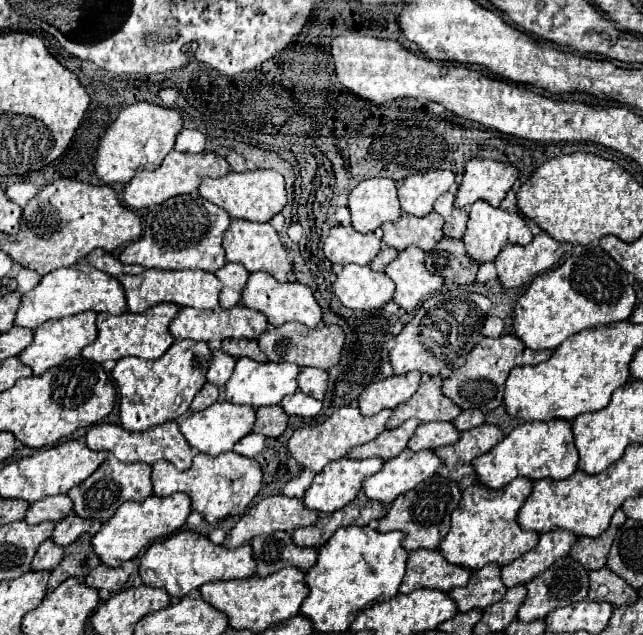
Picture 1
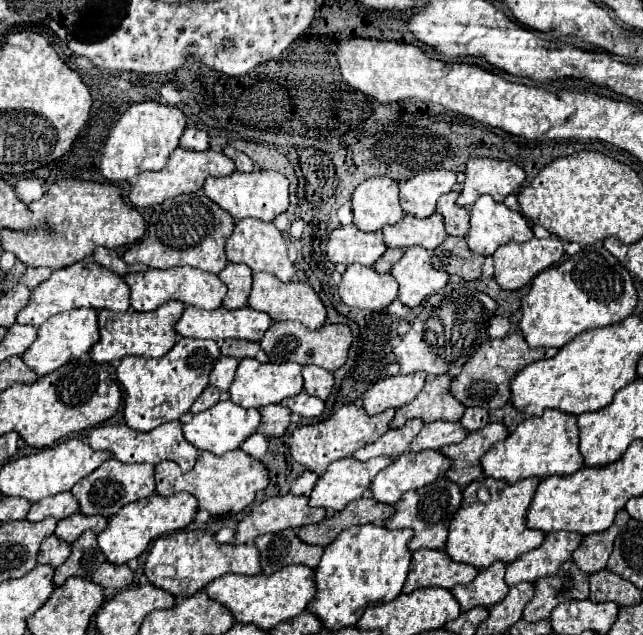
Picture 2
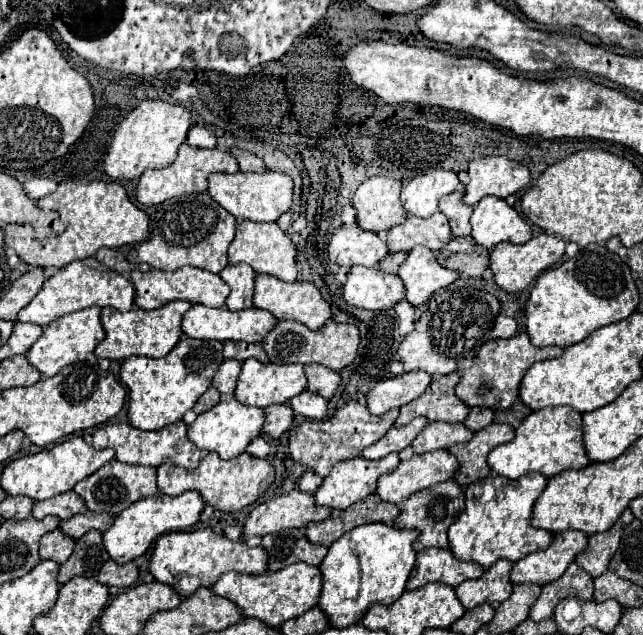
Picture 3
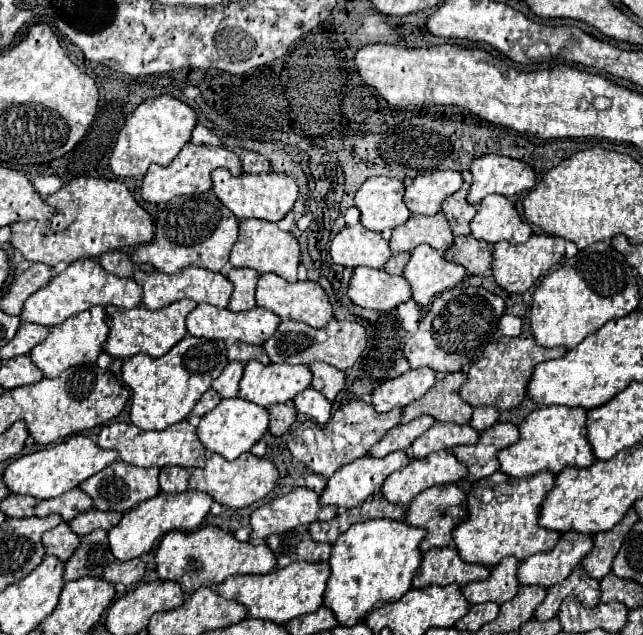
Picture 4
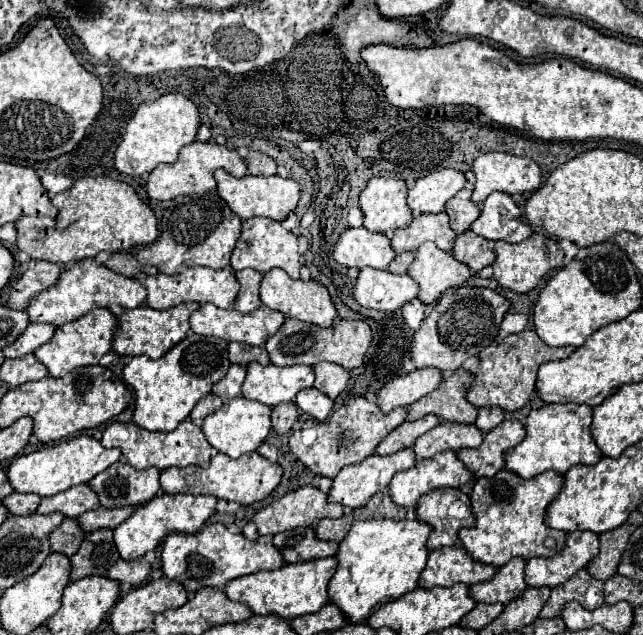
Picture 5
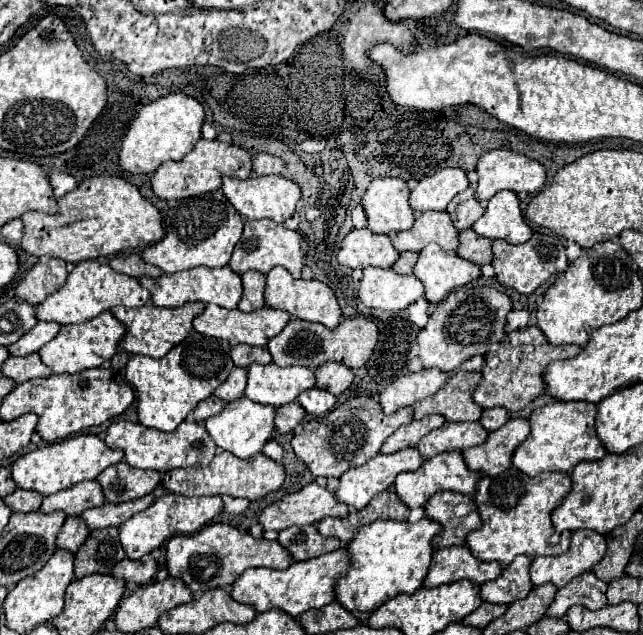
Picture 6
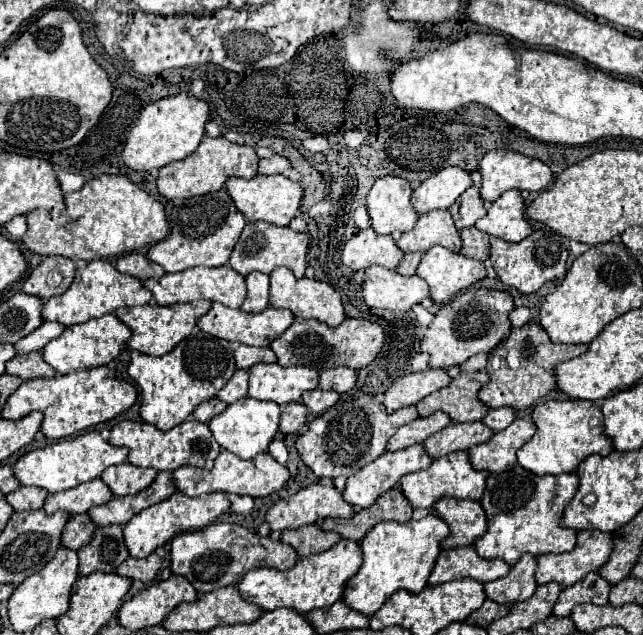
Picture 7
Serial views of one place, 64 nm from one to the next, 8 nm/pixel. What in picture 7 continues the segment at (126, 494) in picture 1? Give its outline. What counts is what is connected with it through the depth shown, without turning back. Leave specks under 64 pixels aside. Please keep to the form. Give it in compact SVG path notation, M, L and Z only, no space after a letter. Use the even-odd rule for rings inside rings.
M124 462L118 466L110 466L102 474L102 480L110 486L114 496L126 496L126 494L136 494L146 486L150 486L156 474L158 472L154 468L138 468L134 464Z

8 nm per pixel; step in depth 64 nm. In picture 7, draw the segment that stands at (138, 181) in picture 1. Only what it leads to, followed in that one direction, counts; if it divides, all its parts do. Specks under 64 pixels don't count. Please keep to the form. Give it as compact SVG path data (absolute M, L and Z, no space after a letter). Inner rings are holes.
M204 136L194 154L160 168L158 180L156 180L158 192L168 200L192 198L192 196L202 196L208 192L218 192L220 188L224 188L230 176L254 178L258 174L258 160L260 158L252 146L246 146L246 144L240 146L236 142L226 140L224 136L218 136L218 138Z

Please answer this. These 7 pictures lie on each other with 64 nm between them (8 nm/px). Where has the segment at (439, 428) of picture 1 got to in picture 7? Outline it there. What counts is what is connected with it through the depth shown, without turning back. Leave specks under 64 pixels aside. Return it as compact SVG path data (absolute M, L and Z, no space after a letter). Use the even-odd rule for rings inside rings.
M452 422L444 430L426 438L424 448L432 458L440 458L456 450L470 450L484 444L492 438L492 434L494 430L490 430L484 422Z

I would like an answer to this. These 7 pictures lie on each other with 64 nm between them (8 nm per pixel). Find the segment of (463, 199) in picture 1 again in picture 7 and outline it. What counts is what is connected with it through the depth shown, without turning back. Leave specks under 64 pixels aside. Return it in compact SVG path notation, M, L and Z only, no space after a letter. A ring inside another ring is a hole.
M492 150L492 152L488 152L480 162L480 172L482 172L480 196L488 202L500 198L506 190L512 190L512 188L538 192L538 190L544 190L552 182L552 170L548 164L534 160L534 158L528 158L528 156L514 152L514 150Z

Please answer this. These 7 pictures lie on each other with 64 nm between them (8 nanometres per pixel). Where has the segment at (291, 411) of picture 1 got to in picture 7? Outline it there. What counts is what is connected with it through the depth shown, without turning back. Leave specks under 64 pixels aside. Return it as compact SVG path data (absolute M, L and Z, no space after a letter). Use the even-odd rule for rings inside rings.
M316 388L316 390L310 390L310 392L304 392L302 396L302 402L304 406L314 412L314 414L322 414L326 412L330 406L334 406L338 402L338 392L332 392L332 390L322 390L322 388Z

